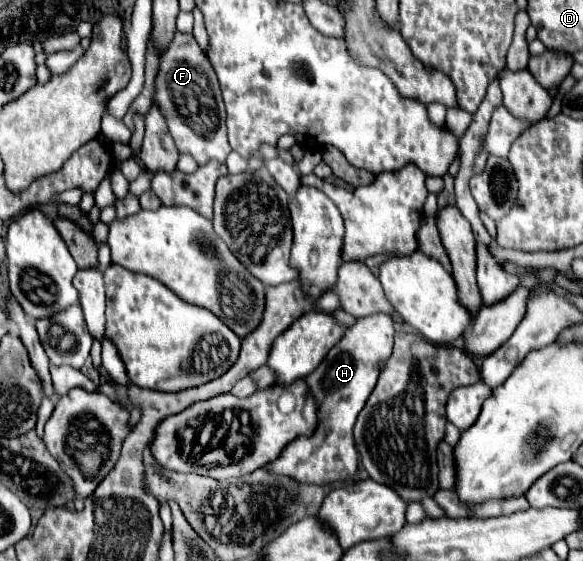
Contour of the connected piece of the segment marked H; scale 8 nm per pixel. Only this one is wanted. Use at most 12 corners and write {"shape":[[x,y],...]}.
{"shape":[[361,317],[303,379],[313,435],[265,469],[303,485],[357,473],[353,425],[395,323]]}

